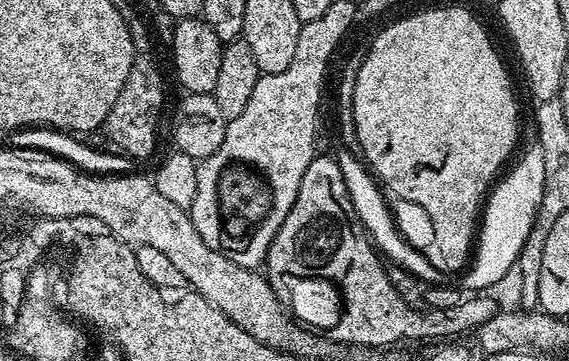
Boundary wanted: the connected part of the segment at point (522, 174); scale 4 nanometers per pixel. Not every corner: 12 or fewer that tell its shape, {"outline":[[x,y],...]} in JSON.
{"outline":[[532,144],[495,183],[461,287],[483,292],[512,266],[544,192]]}

